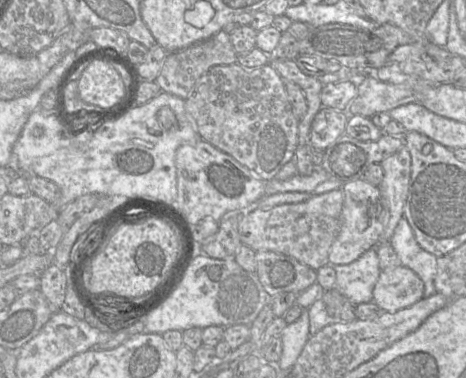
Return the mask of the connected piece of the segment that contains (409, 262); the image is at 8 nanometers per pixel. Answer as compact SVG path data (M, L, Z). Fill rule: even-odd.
M404 217L398 222L389 243L396 252L400 264L411 269L422 280L423 297L437 293L434 287L437 257L418 245L413 230Z

